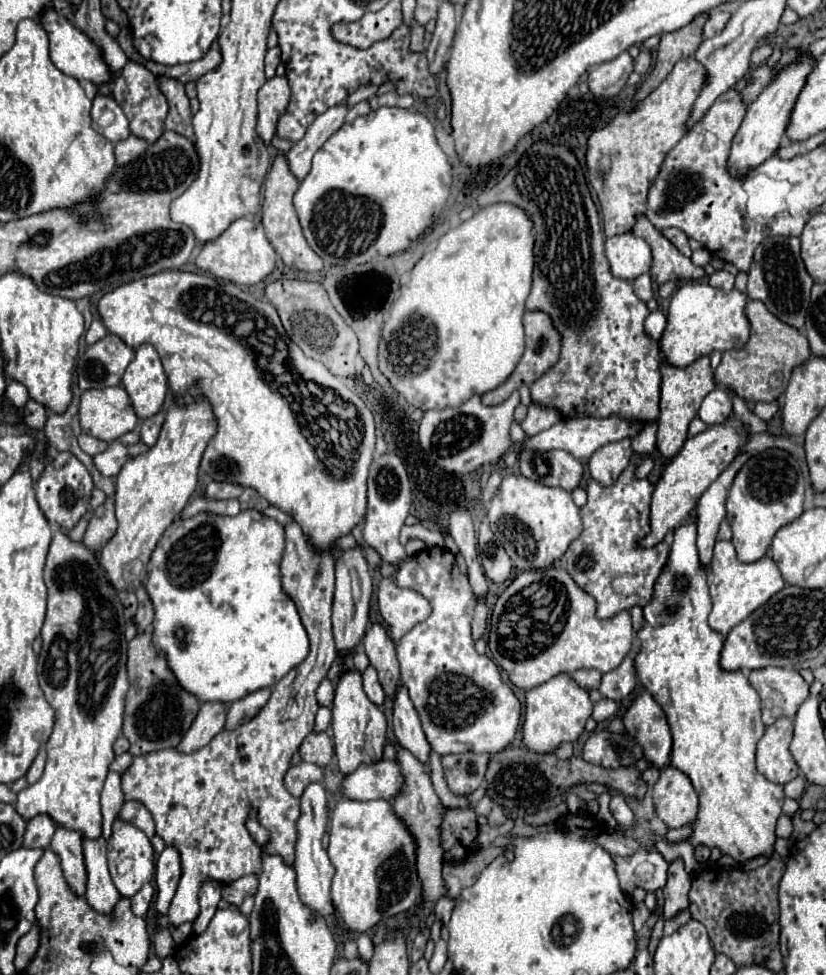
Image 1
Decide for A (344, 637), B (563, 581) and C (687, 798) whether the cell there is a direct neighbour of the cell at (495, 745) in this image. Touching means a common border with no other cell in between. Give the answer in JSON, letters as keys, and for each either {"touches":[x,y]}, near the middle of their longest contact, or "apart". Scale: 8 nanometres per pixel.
{"A":"apart","B":{"touches":[500,669]},"C":"apart"}

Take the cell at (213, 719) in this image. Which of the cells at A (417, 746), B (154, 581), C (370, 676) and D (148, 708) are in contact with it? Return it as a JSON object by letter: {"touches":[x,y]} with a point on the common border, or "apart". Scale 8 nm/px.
{"A":"apart","B":{"touches":[215,701]},"C":"apart","D":{"touches":[190,725]}}

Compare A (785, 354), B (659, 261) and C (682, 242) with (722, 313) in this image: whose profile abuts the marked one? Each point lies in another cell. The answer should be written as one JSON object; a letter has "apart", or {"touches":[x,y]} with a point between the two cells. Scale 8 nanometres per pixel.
{"A":{"touches":[749,330]},"B":{"touches":[693,279]},"C":"apart"}

